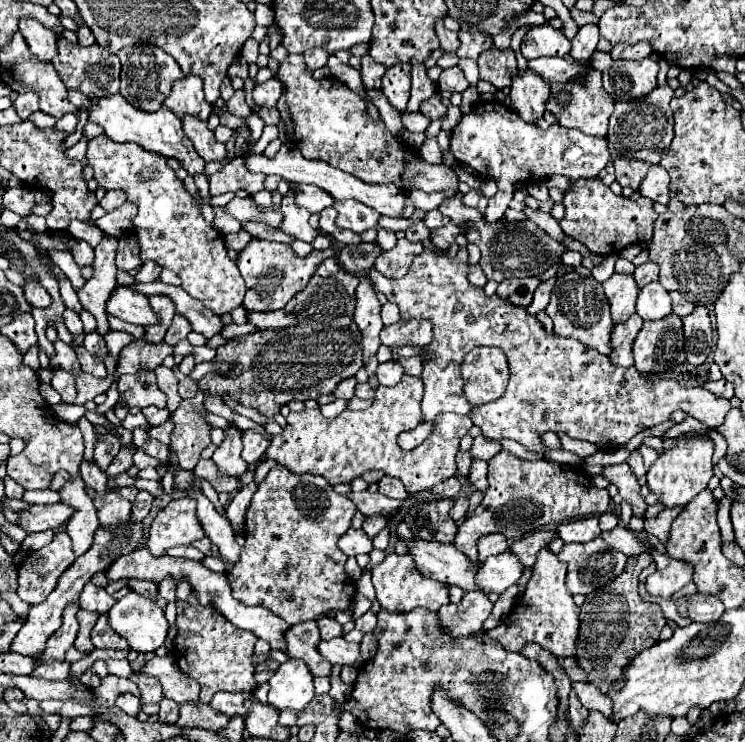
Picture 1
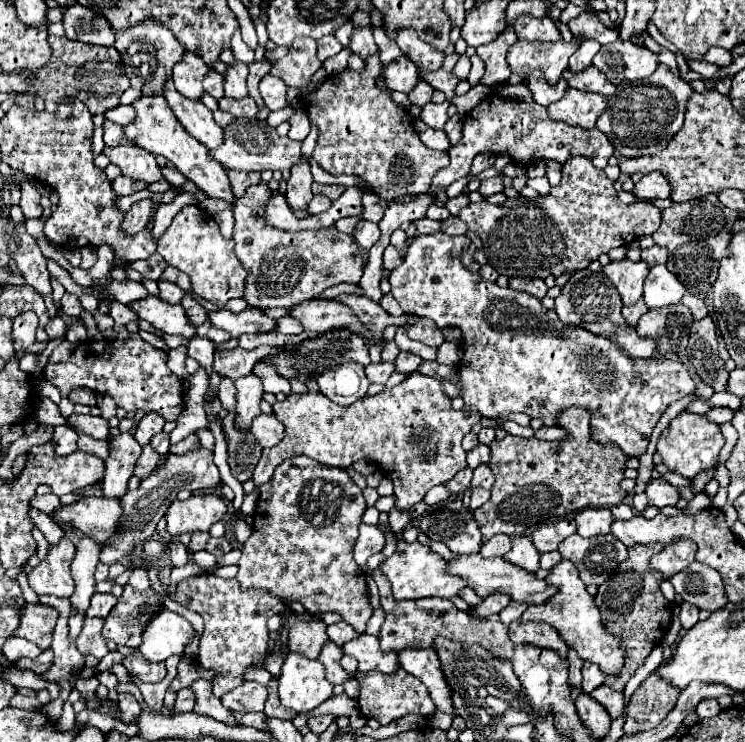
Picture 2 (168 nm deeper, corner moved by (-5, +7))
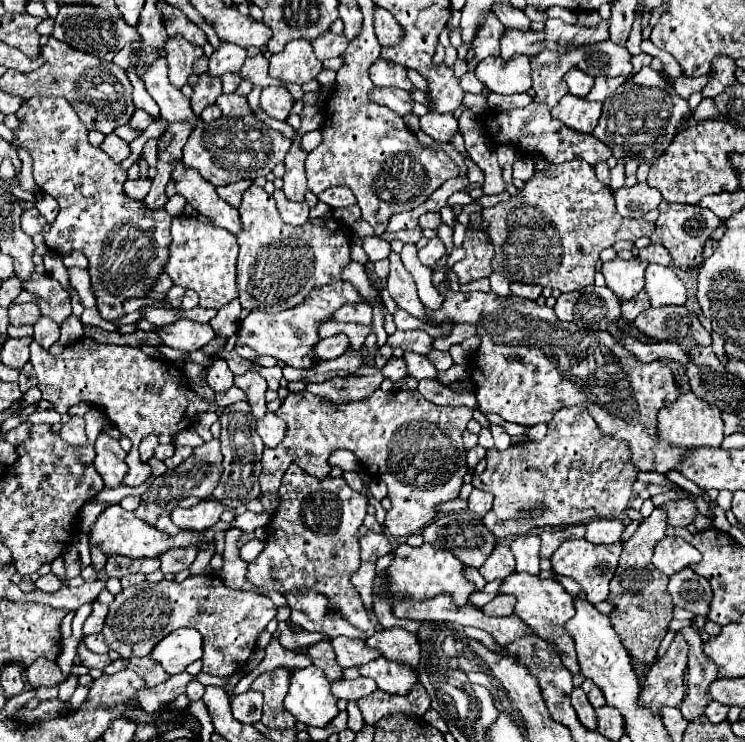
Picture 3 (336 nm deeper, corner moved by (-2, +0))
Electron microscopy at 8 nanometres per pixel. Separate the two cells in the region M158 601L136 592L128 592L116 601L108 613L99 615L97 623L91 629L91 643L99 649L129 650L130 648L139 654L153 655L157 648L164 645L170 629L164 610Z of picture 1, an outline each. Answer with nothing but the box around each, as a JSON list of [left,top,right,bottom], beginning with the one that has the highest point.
[[108,592,169,656],[90,613,130,650]]

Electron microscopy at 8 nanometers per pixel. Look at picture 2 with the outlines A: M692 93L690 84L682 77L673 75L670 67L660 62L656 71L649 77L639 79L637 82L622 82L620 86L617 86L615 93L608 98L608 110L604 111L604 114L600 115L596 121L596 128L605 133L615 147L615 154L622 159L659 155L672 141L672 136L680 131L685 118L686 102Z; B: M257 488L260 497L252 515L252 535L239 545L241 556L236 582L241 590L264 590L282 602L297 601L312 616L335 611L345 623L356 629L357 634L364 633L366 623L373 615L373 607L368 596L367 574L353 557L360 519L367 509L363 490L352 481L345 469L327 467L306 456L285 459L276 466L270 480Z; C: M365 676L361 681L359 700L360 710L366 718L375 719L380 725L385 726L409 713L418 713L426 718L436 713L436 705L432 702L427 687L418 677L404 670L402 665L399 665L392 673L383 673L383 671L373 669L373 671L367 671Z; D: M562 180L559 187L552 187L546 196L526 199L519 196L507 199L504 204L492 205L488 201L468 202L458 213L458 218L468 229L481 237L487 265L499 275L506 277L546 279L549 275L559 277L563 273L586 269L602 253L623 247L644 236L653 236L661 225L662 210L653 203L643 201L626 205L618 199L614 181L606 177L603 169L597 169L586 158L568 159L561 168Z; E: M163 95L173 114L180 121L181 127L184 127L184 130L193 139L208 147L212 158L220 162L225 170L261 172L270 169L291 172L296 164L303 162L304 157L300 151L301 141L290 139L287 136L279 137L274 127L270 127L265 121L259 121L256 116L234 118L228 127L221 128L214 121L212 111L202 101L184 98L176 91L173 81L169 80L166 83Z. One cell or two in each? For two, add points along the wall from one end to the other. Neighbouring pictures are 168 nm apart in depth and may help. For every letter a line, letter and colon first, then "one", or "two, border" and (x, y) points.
A: one
B: one
C: one
D: one
E: two, border (223, 128), (223, 140), (216, 148), (210, 150)

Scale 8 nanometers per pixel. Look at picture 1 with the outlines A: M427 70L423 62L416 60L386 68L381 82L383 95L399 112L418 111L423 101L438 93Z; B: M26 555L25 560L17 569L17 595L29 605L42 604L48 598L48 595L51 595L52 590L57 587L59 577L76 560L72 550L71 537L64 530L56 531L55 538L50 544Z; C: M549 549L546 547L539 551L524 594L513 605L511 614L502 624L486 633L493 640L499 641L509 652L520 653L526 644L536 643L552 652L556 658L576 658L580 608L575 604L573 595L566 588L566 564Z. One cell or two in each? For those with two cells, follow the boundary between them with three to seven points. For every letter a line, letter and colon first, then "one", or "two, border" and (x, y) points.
A: two, border (410, 63), (410, 87), (405, 106), (406, 110)
B: one
C: one

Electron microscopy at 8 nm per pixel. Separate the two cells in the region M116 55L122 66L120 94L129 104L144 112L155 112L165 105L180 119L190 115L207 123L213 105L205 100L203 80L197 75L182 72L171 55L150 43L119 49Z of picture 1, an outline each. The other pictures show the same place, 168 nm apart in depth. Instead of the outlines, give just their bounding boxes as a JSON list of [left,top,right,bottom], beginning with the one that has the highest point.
[[116,43,185,112],[164,74,213,123]]

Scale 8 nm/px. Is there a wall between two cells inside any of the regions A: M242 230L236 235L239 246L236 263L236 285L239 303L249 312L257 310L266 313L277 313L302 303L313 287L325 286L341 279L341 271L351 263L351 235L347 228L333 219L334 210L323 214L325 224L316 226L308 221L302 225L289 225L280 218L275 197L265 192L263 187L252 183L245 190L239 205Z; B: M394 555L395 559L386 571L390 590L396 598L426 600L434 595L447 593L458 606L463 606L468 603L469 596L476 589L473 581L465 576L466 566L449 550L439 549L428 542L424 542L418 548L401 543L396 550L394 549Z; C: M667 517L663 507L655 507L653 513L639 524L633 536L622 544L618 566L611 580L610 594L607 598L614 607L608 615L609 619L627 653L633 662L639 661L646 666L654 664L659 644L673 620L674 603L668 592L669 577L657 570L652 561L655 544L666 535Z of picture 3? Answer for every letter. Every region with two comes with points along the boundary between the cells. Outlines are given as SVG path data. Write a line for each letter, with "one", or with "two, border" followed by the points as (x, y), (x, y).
A: one
B: one
C: one

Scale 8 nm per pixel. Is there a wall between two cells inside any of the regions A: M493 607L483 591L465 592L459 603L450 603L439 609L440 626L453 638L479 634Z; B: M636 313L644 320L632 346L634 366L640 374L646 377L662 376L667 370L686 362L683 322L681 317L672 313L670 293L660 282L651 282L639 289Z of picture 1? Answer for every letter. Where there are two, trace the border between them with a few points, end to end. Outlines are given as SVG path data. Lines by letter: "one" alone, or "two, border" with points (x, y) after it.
A: one
B: two, border (672, 313), (659, 319), (646, 319), (644, 321)

